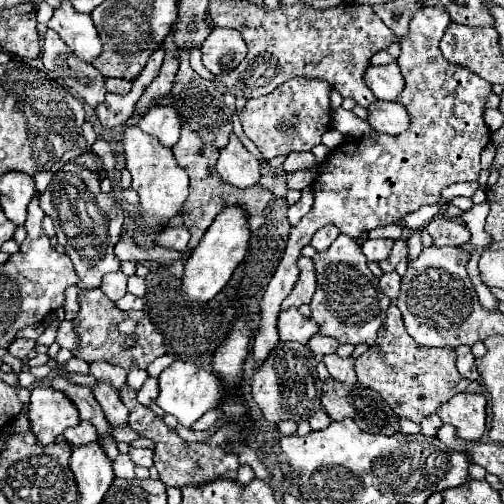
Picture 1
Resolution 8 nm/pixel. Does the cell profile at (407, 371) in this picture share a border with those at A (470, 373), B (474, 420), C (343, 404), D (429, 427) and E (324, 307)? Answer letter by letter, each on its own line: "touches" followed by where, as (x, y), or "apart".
A: touches (459, 371)
B: touches (456, 394)
C: touches (381, 397)
D: touches (427, 416)
E: touches (380, 326)

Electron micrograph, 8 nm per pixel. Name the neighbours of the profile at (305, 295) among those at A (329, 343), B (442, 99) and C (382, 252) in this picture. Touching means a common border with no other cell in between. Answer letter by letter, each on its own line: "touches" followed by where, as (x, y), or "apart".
A: apart
B: touches (294, 284)
C: apart

